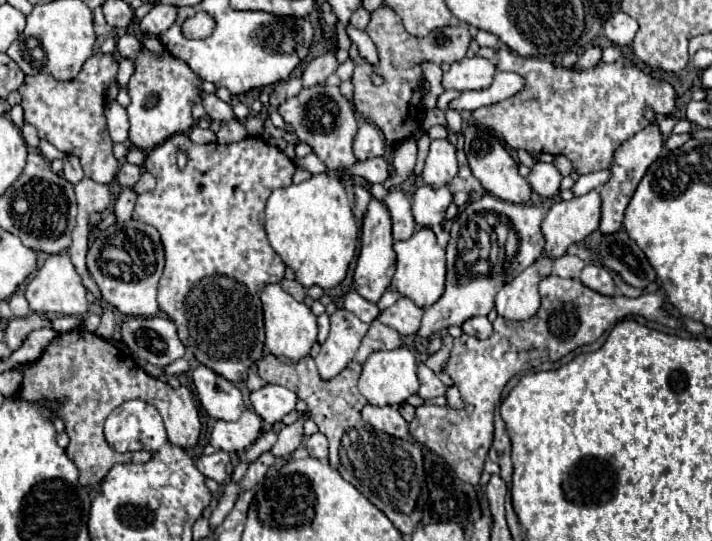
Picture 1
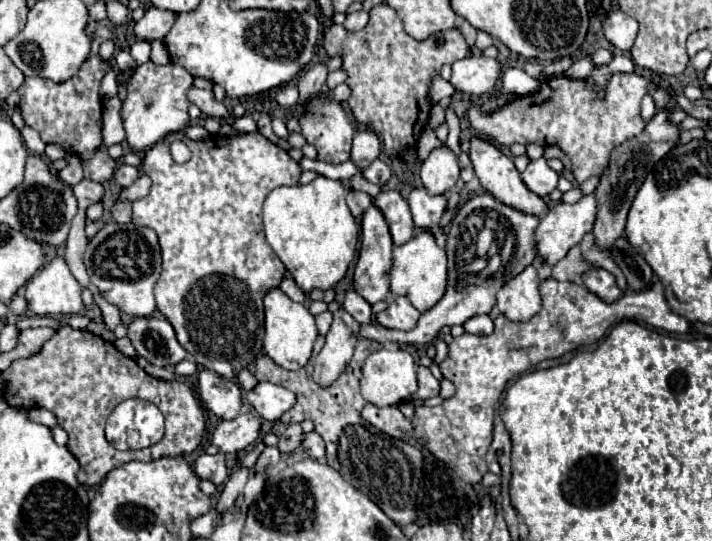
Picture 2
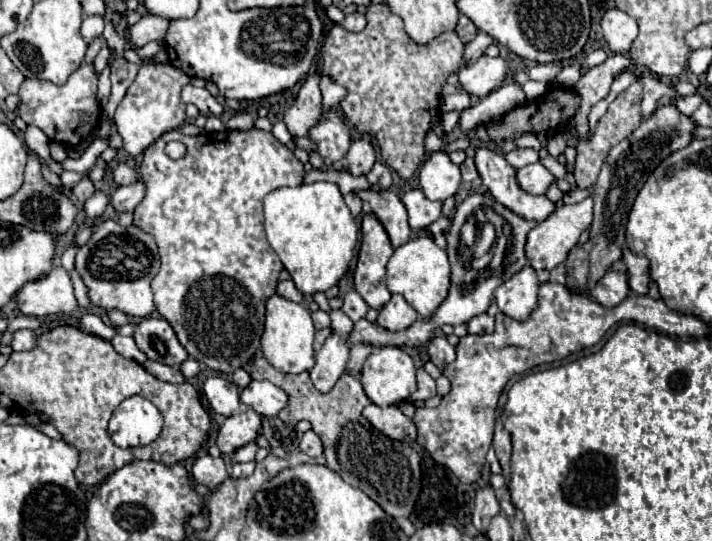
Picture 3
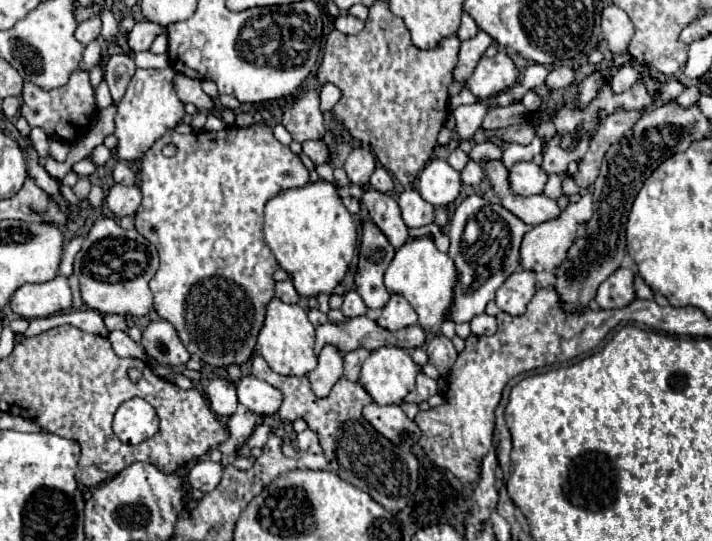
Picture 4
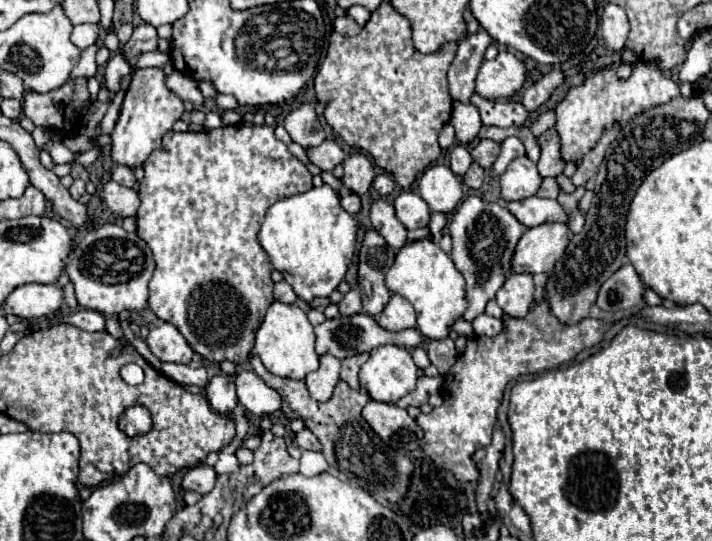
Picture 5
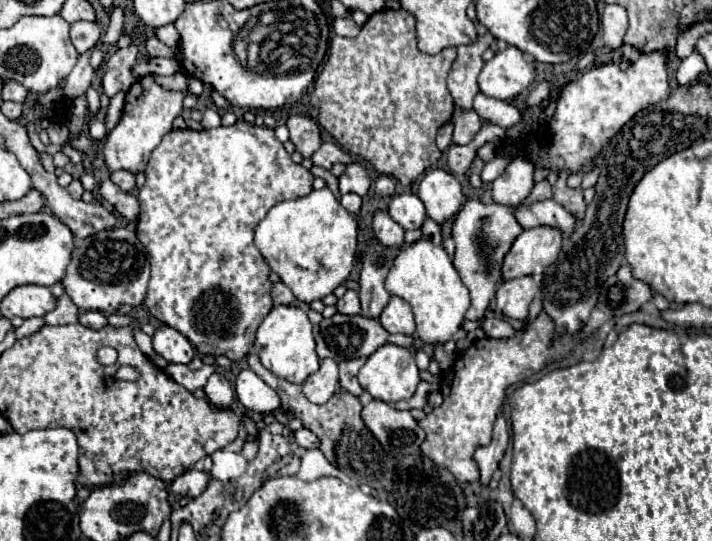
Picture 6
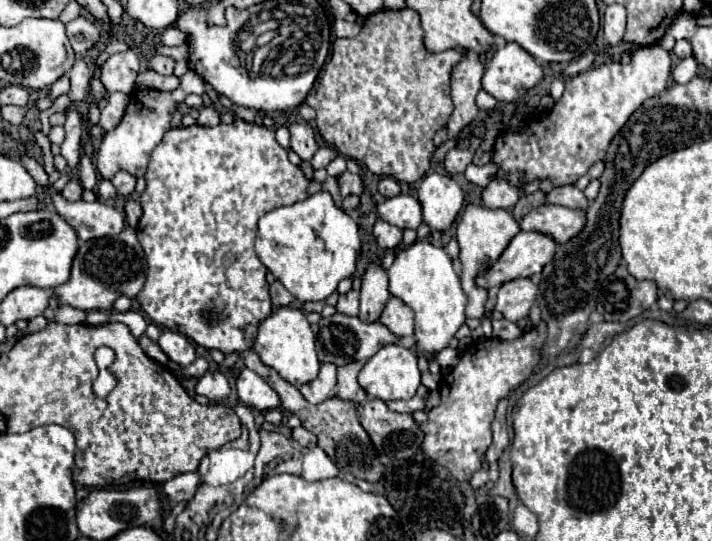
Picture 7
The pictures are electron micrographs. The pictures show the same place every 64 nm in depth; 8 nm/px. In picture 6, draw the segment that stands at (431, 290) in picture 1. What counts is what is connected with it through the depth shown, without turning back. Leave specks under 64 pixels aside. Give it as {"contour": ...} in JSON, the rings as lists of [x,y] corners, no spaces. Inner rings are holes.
{"contour":[[[428,238],[408,244],[396,258],[386,278],[386,290],[400,296],[412,306],[416,318],[416,334],[424,344],[438,346],[452,340],[452,334],[460,330],[464,314],[470,306],[468,288],[462,284],[450,256],[442,246],[434,246]]]}

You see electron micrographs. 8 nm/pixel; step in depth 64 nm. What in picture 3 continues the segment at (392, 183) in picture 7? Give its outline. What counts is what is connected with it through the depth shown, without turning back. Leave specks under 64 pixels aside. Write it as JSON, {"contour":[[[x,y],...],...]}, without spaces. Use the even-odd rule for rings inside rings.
{"contour":[[[376,162],[372,172],[366,176],[368,182],[372,184],[372,188],[376,190],[388,190],[392,186],[392,174],[390,174],[390,168],[382,162]]]}

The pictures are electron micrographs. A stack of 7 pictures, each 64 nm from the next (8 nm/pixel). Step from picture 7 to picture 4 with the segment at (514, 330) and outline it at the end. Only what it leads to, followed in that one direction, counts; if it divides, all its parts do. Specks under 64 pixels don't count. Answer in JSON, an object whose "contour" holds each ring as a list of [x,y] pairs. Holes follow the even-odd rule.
{"contour":[[[480,314],[480,316],[472,318],[470,326],[472,326],[472,334],[476,334],[476,336],[482,336],[482,334],[494,334],[494,332],[498,330],[496,318],[492,318],[492,316],[488,316],[488,314]]]}

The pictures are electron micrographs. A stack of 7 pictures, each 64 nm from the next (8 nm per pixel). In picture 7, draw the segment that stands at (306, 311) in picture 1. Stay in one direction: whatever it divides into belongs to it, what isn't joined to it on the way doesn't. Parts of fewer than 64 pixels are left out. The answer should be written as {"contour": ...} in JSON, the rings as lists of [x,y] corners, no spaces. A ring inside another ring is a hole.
{"contour":[[[276,308],[258,328],[258,336],[254,340],[254,352],[262,358],[264,364],[274,368],[284,380],[300,388],[302,384],[308,384],[316,380],[316,374],[320,370],[320,362],[316,356],[316,340],[310,330],[310,324],[306,322],[306,316],[298,308]]]}

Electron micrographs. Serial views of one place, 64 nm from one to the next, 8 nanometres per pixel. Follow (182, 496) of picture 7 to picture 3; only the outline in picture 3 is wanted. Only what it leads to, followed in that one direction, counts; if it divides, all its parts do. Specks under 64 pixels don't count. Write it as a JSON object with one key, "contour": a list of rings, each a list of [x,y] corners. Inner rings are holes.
{"contour":[[[210,454],[200,456],[192,466],[194,482],[206,486],[210,492],[216,490],[226,476],[228,476],[228,472],[226,472],[224,460],[222,458],[212,458]]]}

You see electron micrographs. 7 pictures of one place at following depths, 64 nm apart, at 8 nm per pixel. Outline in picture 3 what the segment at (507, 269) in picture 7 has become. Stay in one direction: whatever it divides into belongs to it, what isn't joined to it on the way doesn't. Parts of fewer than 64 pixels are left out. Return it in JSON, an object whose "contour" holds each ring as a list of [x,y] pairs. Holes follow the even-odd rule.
{"contour":[[[584,198],[582,202],[578,204],[564,204],[564,206],[558,206],[556,212],[552,216],[548,216],[544,222],[540,222],[530,234],[528,234],[528,240],[526,240],[526,258],[528,258],[528,264],[540,272],[540,270],[554,270],[556,266],[560,266],[568,252],[576,246],[580,234],[590,228],[592,224],[592,198]]]}

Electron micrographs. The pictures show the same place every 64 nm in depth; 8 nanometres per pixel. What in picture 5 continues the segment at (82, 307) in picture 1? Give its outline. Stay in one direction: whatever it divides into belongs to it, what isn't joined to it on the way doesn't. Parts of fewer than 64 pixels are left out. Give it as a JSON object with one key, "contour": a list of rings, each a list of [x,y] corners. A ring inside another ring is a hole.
{"contour":[[[24,284],[10,292],[2,310],[22,320],[38,320],[62,308],[62,288],[56,284]]]}

